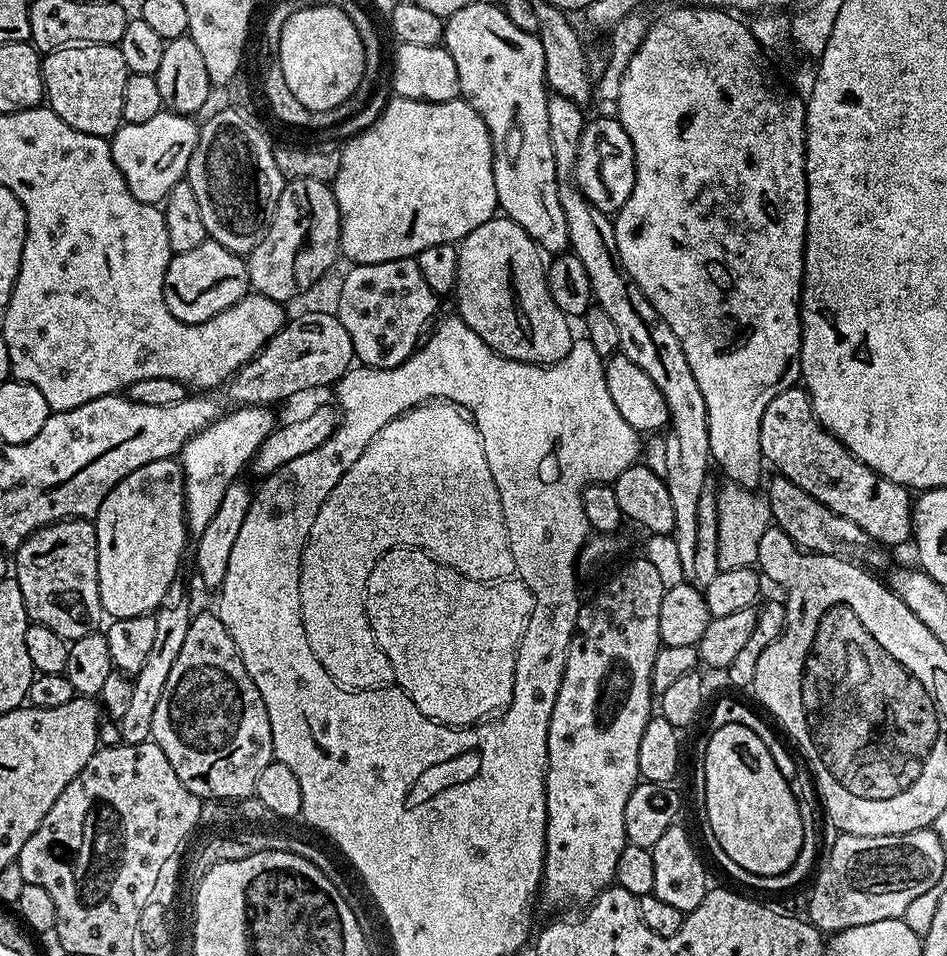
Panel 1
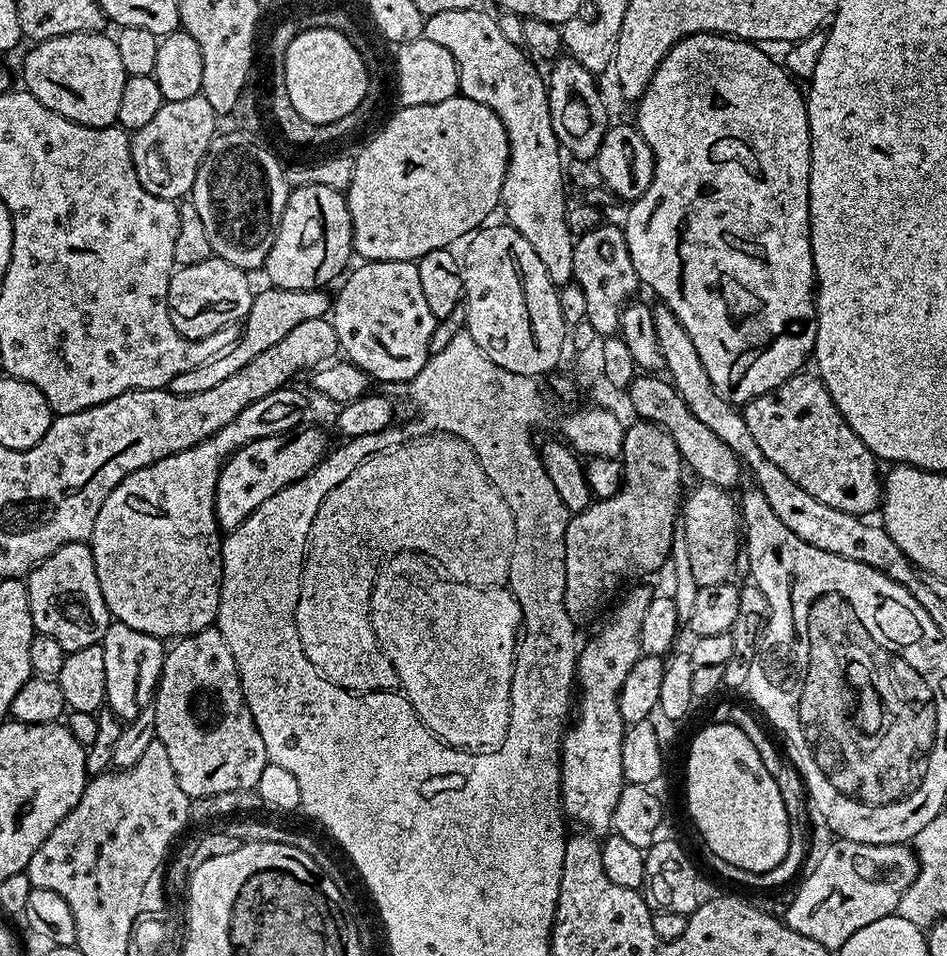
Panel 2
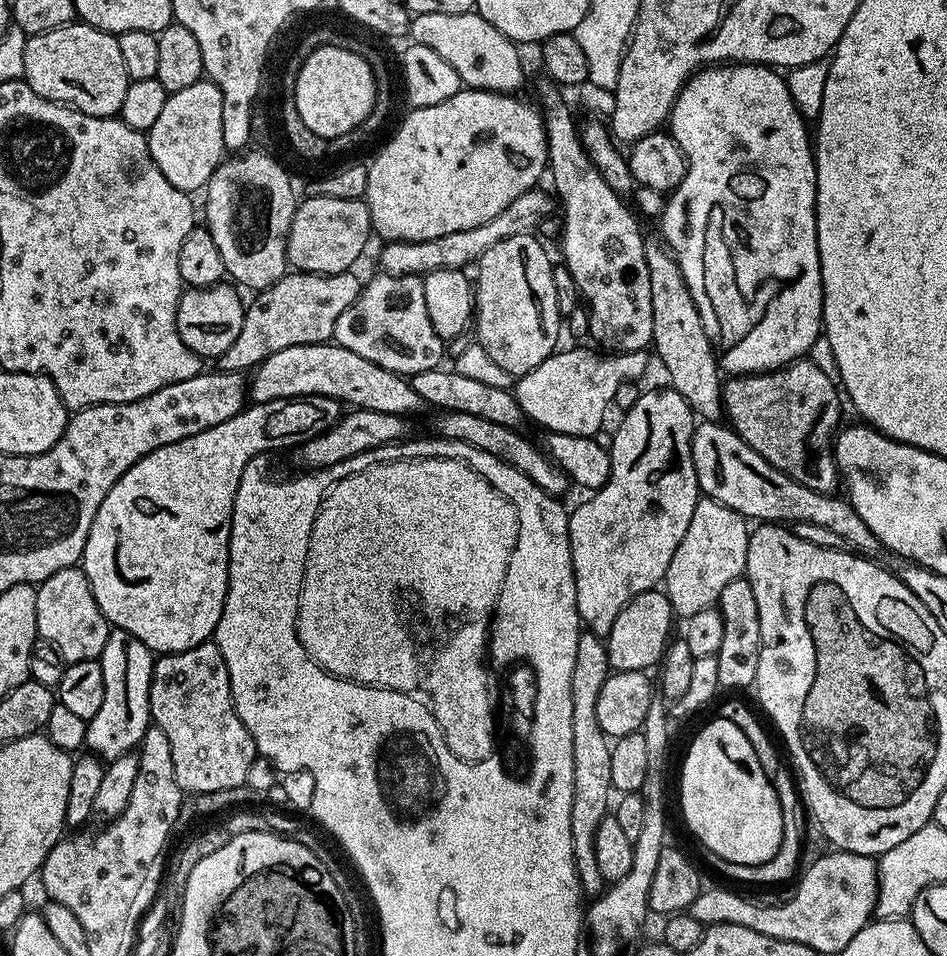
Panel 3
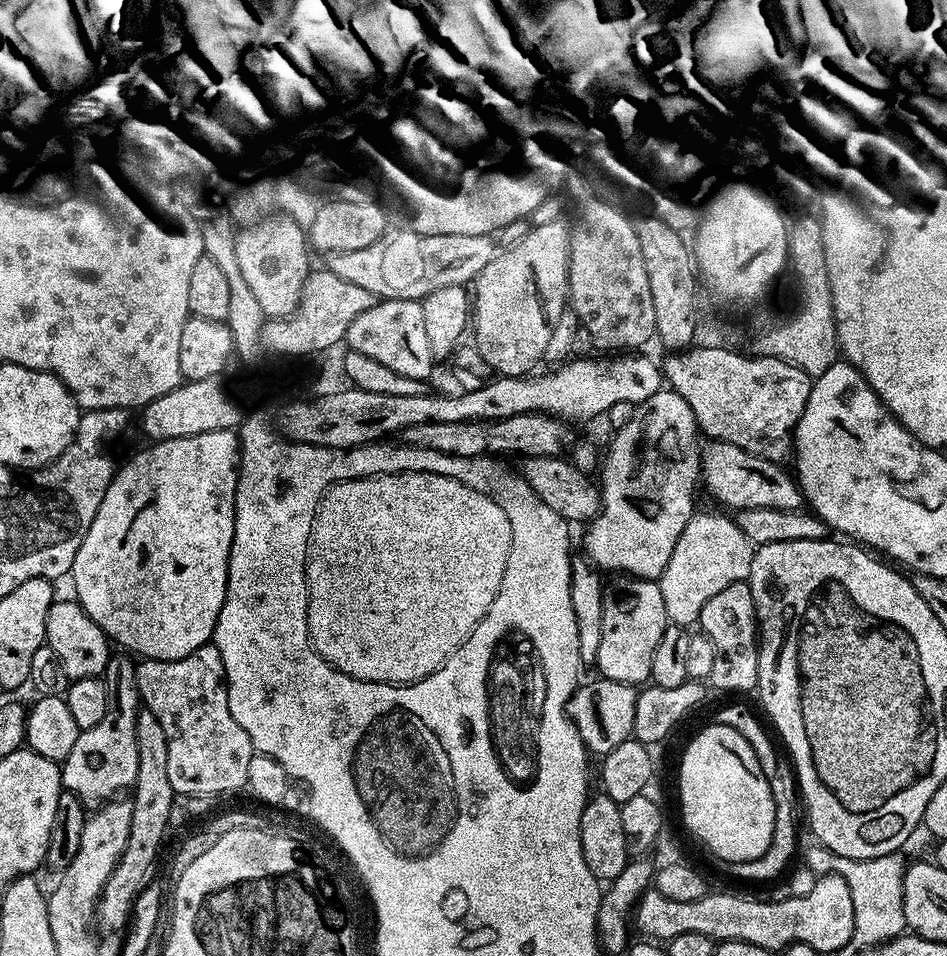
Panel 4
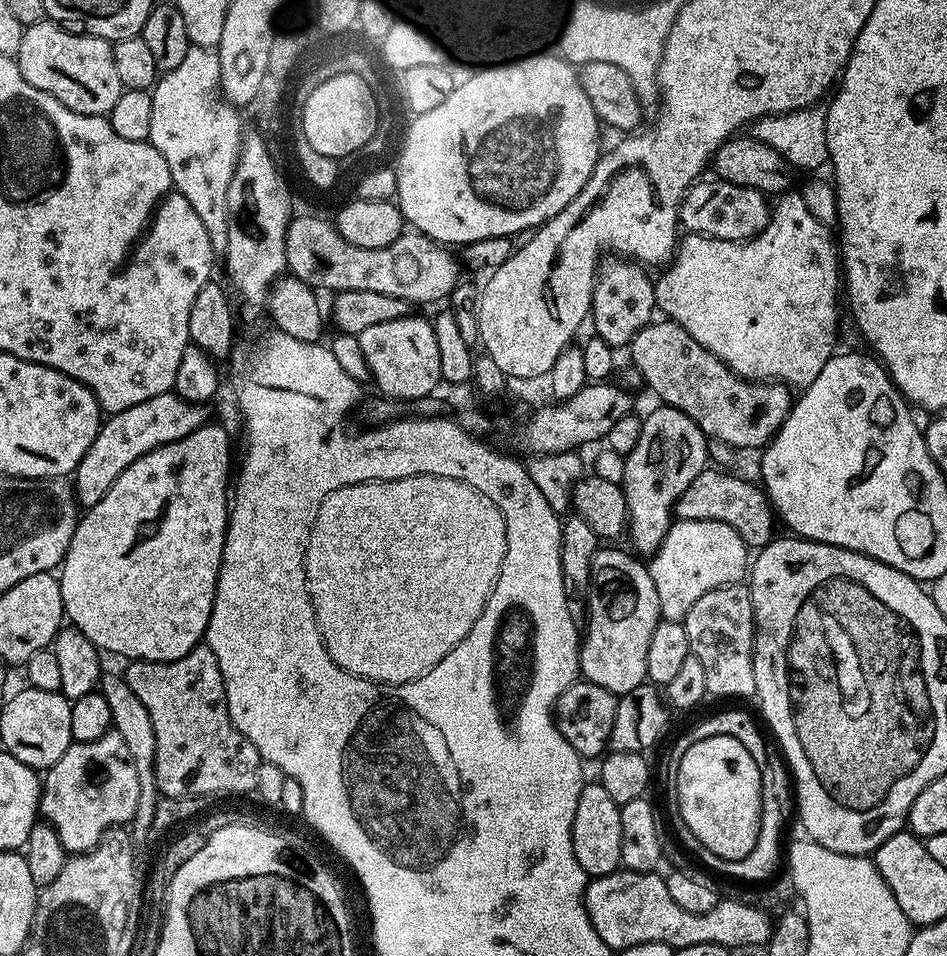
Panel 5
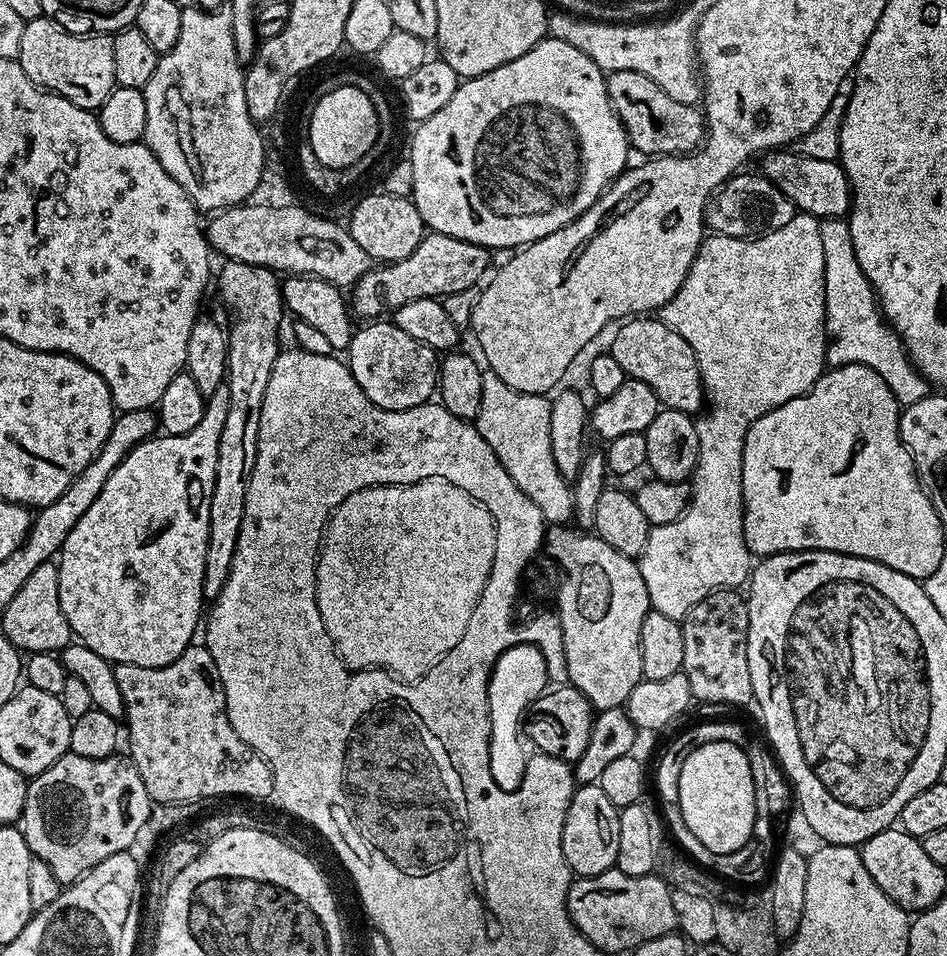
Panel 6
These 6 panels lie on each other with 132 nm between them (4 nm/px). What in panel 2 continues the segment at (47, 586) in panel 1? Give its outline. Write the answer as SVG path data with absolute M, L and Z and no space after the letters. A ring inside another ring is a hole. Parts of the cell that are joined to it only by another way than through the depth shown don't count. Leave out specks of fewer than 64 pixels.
M70 542L66 546L58 546L54 554L50 554L41 564L36 565L26 577L28 597L30 598L30 618L33 629L39 635L54 638L58 646L62 646L65 654L74 650L82 650L82 646L94 646L103 641L110 623L110 613L102 598L102 586L98 582L96 563L92 557L91 547L84 542Z

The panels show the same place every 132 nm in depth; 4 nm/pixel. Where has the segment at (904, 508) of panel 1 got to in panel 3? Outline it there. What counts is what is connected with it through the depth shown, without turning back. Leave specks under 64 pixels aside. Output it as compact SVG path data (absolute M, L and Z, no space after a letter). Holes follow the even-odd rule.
M808 358L798 359L793 364L787 364L785 368L776 368L772 372L732 376L722 384L722 412L732 431L741 436L758 454L762 454L766 462L770 462L790 478L810 486L810 490L829 494L835 493L842 484L834 451L834 437L841 427L840 400L842 404L837 381L822 374L822 370L818 370L818 366L814 366Z

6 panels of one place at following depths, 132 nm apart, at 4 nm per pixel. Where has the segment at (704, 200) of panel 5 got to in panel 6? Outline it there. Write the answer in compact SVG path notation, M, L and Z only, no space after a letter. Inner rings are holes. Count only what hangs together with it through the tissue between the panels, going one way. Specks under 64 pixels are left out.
M741 171L733 174L729 180L720 185L720 189L708 199L704 211L704 223L717 236L730 238L755 238L765 236L774 230L782 230L790 218L796 216L794 202L774 186L764 175L755 171Z

